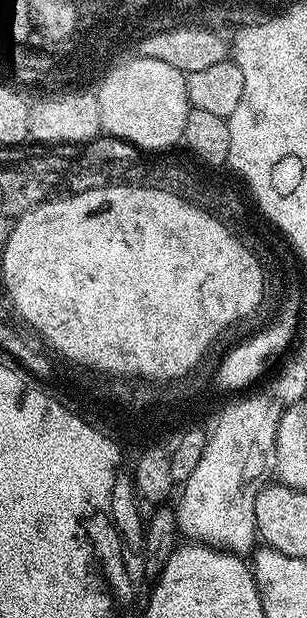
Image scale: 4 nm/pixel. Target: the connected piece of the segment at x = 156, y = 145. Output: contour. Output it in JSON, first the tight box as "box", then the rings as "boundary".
{"box":[100,61,190,151],"boundary":[[[136,61],[136,64],[112,73],[104,85],[103,97],[100,97],[108,134],[135,145],[141,151],[168,151],[172,149],[171,145],[180,145],[190,110],[185,78],[185,74],[170,67],[170,63],[157,64],[156,61]]]}

